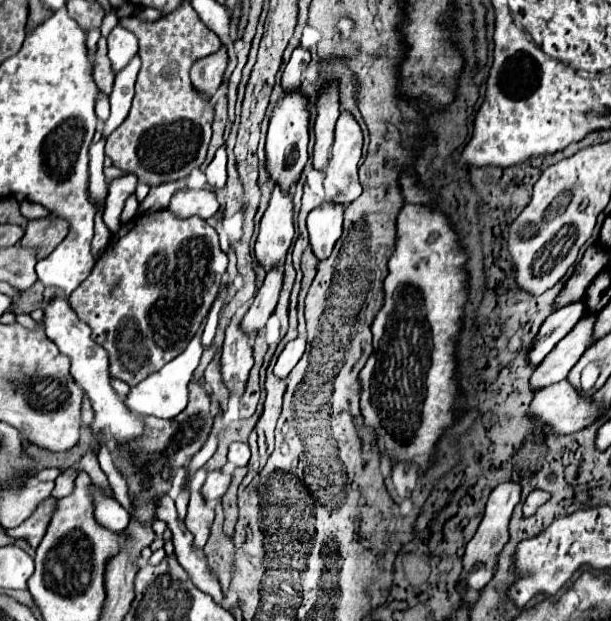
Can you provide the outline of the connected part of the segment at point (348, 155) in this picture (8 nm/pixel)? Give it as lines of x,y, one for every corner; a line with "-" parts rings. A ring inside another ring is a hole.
341,110
335,126
335,142
331,160
325,170
325,198
337,202
353,202
361,194
357,180
357,162
361,158
363,132
349,110

